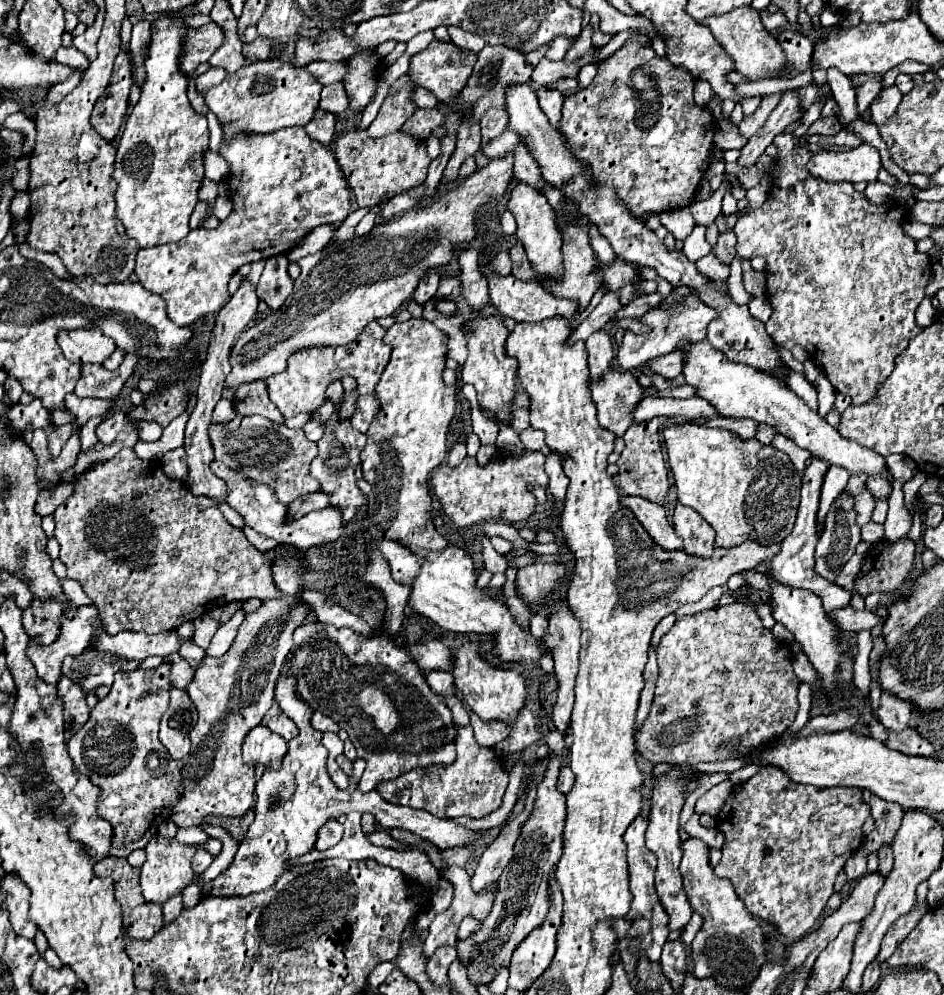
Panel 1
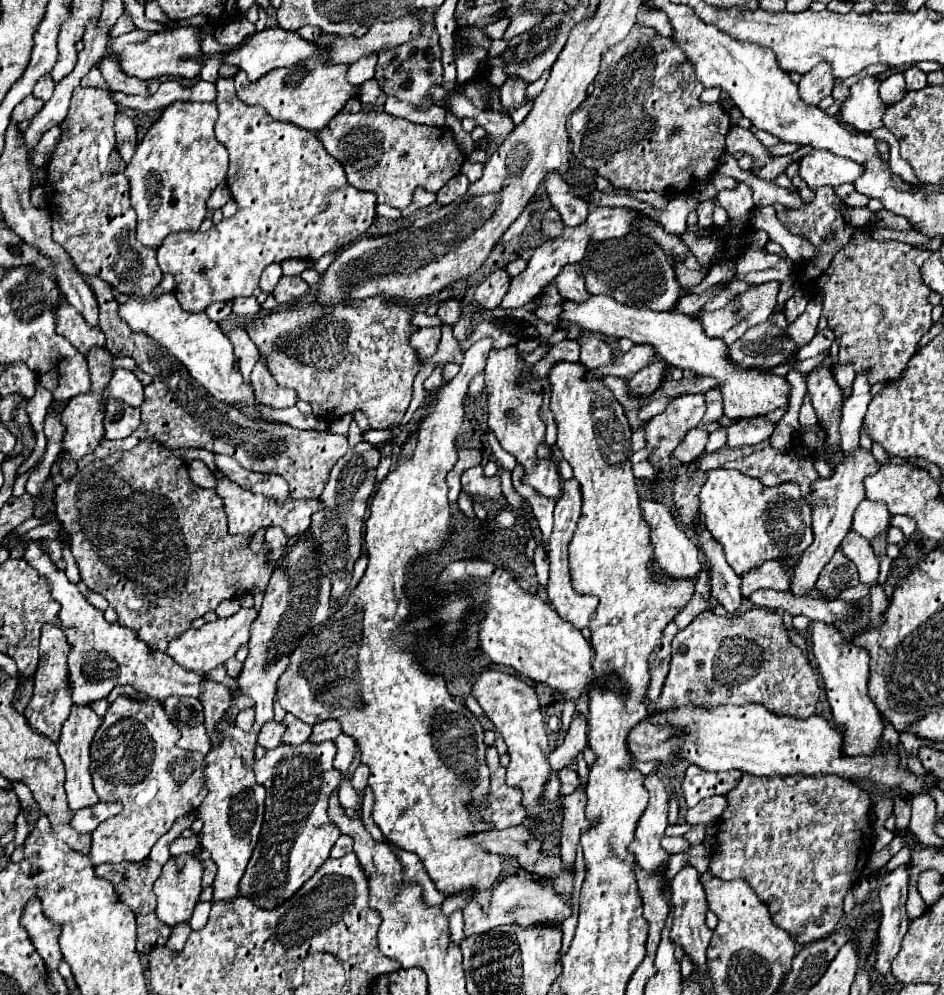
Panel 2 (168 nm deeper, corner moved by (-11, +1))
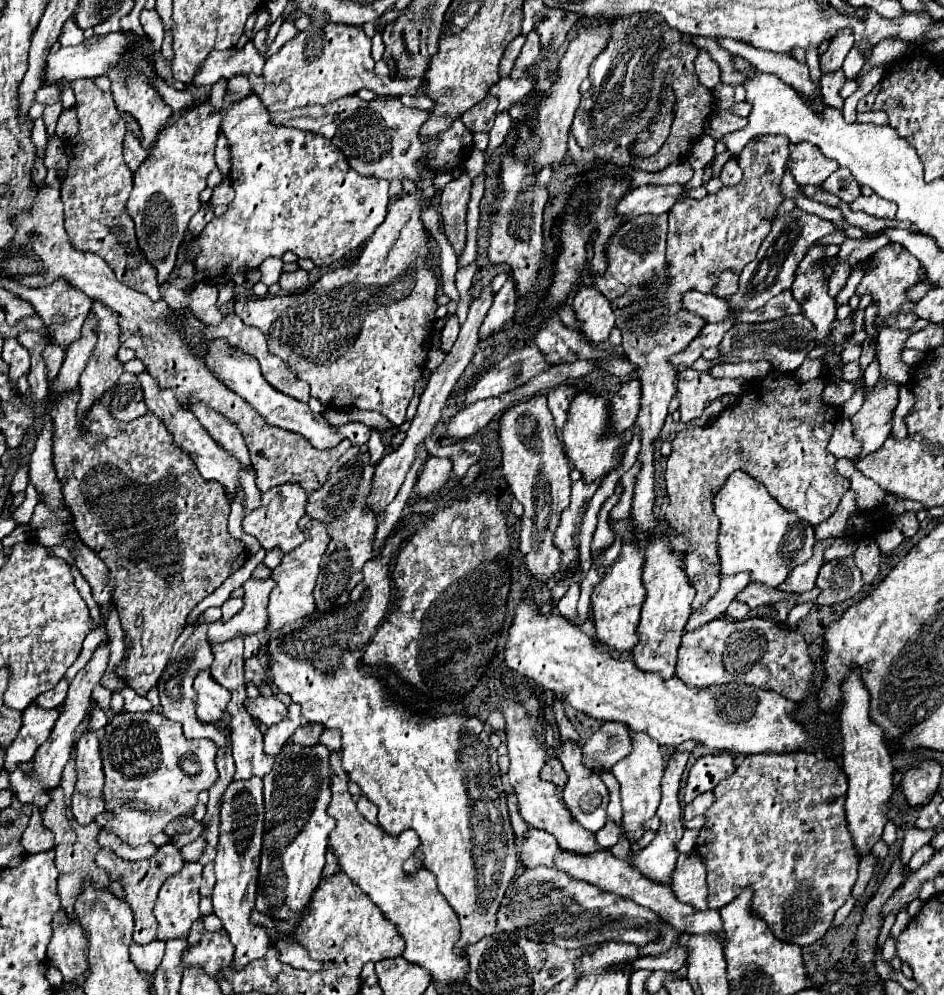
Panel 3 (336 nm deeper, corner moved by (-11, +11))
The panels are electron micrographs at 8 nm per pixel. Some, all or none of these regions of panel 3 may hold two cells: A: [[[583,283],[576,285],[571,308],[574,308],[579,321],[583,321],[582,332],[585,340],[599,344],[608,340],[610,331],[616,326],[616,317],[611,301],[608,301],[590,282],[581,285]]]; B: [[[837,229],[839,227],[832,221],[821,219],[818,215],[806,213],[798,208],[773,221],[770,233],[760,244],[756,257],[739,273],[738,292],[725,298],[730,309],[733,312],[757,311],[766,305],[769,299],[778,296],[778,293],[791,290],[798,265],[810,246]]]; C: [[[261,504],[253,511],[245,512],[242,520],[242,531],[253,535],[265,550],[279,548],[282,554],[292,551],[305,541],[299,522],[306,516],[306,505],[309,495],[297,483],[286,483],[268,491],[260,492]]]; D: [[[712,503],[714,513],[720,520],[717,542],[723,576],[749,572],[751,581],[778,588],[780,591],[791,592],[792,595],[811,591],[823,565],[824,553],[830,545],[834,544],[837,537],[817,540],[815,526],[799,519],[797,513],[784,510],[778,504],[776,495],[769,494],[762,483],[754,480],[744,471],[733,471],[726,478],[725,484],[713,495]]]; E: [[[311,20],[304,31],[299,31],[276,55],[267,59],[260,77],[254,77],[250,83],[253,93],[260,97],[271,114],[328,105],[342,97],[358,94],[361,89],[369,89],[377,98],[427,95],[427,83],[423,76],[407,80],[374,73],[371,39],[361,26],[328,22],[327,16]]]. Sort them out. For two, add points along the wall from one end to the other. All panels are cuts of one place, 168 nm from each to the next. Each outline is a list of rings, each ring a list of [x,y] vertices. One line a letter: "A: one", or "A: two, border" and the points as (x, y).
A: one
B: one
C: one
D: two, border (816, 539), (809, 558), (803, 563), (798, 564), (776, 587)
E: one

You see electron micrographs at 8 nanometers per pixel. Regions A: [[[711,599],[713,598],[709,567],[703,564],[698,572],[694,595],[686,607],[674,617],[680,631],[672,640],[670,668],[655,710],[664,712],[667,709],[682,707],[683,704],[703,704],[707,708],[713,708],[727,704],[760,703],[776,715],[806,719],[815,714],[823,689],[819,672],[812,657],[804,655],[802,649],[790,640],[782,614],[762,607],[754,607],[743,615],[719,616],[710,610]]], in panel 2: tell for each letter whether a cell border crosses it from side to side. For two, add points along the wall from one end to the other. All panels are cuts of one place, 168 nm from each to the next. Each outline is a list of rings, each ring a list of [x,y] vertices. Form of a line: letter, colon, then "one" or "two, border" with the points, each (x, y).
A: two, border (709, 610), (701, 612), (680, 630)

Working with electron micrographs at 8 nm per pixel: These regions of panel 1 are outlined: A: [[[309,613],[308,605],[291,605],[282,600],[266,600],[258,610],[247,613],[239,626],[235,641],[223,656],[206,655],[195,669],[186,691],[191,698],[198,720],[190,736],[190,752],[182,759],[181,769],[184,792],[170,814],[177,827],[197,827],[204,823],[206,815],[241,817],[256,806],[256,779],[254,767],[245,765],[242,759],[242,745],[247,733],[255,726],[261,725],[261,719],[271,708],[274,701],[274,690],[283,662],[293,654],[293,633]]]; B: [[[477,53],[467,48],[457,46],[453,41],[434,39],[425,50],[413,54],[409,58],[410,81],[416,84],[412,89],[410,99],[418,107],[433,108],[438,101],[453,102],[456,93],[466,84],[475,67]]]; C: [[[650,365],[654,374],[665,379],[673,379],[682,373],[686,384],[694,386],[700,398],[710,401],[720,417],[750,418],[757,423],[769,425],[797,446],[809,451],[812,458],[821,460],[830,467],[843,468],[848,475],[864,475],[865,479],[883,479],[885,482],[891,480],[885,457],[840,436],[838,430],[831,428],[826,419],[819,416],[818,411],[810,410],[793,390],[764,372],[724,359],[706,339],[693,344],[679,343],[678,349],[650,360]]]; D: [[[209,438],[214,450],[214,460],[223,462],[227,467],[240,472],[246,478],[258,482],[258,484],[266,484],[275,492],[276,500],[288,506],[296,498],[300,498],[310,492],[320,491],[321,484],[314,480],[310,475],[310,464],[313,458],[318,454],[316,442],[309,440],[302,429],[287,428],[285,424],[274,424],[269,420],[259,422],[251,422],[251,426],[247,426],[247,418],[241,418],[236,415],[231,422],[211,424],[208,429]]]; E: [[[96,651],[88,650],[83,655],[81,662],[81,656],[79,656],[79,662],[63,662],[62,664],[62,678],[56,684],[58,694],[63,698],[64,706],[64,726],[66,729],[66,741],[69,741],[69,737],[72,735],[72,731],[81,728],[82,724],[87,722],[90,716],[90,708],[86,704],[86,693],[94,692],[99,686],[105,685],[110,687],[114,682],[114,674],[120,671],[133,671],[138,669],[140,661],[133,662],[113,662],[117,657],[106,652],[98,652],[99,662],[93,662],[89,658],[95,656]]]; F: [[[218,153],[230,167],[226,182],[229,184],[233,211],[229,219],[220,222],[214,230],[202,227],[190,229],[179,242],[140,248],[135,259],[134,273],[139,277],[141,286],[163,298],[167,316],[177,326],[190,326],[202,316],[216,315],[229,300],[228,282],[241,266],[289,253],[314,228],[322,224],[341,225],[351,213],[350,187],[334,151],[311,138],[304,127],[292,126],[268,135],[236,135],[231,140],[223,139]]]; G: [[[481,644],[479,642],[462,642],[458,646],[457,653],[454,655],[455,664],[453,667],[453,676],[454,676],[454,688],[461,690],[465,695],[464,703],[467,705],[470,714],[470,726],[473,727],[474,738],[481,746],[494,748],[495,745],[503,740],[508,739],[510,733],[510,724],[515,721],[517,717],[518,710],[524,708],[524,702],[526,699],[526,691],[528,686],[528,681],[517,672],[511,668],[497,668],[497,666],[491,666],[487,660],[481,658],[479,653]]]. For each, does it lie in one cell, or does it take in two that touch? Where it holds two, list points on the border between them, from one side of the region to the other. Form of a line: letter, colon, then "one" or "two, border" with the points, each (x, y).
A: one
B: two, border (416, 87), (420, 86), (427, 89), (438, 100)
C: two, border (678, 349), (685, 354), (685, 365), (682, 373)
D: one
E: two, border (62, 676), (66, 675), (78, 683), (85, 693)
F: one
G: two, border (469, 710), (471, 709), (485, 720), (502, 719), (509, 725)

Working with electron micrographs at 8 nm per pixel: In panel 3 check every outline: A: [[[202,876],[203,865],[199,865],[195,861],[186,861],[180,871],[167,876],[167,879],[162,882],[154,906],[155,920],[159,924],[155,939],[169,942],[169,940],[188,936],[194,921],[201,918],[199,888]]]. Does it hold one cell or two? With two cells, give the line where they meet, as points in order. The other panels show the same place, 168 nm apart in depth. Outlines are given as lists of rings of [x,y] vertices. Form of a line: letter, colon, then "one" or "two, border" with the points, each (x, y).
A: one

